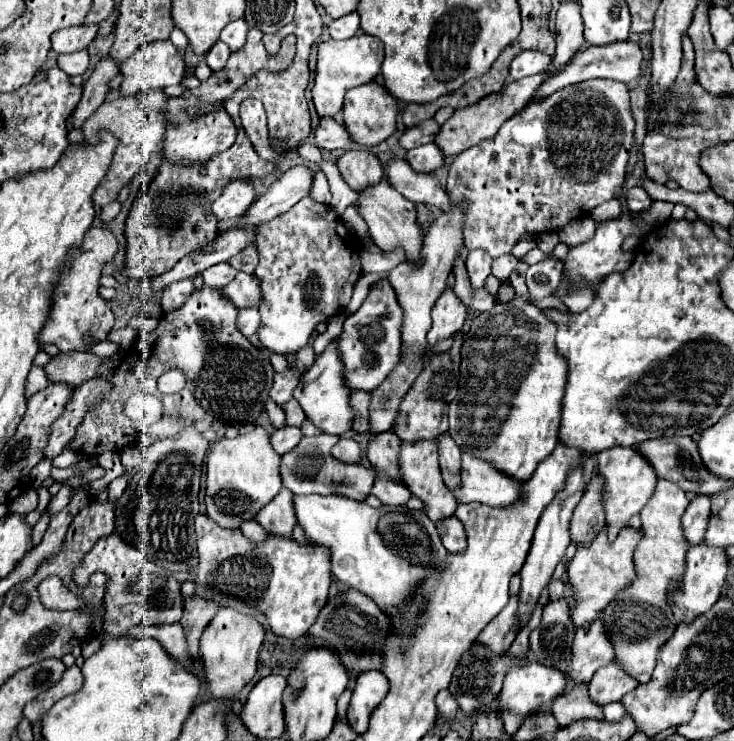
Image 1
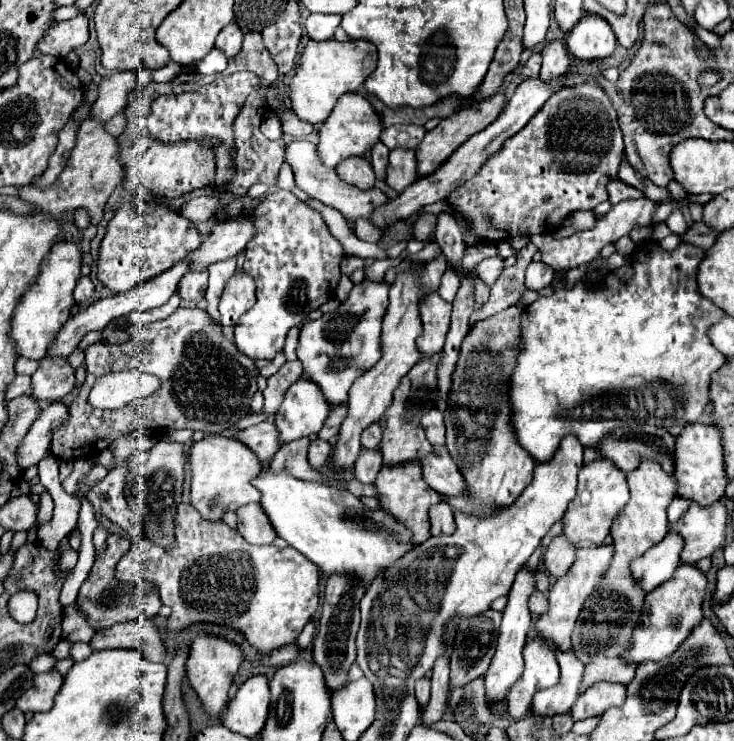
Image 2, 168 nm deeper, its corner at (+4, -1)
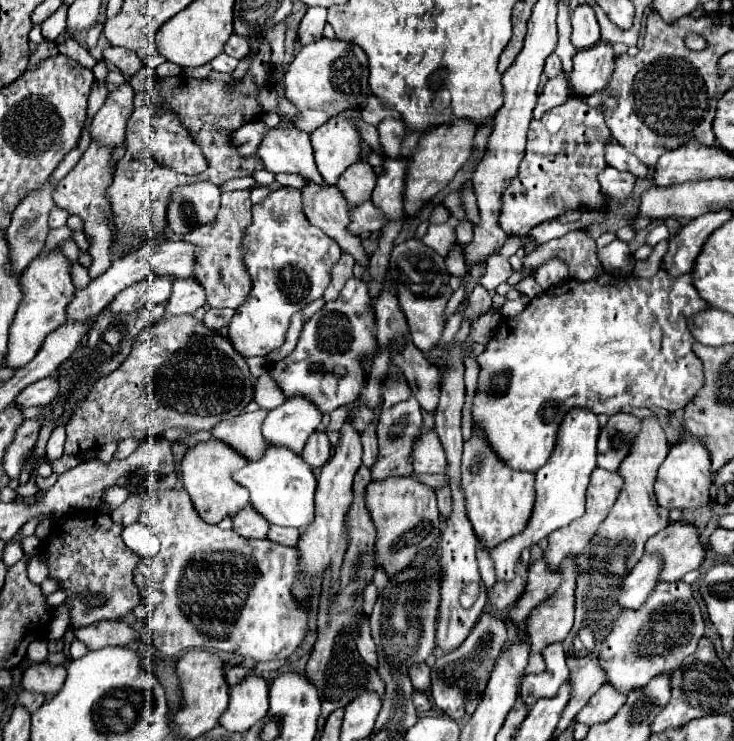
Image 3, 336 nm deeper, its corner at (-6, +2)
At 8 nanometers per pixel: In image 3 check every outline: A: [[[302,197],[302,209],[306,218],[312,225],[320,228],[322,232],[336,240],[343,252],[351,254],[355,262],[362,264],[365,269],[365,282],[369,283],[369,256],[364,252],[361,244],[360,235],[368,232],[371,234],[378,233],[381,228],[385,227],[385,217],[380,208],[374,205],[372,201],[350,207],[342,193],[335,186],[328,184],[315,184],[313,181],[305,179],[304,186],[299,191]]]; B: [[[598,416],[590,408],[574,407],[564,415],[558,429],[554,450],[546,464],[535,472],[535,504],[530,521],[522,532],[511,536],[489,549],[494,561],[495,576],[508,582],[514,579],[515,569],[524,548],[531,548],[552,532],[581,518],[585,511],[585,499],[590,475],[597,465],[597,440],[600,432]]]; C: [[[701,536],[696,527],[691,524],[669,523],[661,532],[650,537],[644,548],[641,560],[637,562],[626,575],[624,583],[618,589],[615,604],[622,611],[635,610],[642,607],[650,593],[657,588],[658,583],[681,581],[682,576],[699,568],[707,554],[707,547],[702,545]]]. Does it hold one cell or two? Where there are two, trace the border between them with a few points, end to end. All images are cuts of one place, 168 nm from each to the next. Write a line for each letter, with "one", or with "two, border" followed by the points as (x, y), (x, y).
A: two, border (351, 207), (348, 210), (349, 222), (347, 228), (359, 237)
B: one
C: two, border (645, 553), (655, 553), (661, 559), (662, 568), (658, 575), (659, 582)

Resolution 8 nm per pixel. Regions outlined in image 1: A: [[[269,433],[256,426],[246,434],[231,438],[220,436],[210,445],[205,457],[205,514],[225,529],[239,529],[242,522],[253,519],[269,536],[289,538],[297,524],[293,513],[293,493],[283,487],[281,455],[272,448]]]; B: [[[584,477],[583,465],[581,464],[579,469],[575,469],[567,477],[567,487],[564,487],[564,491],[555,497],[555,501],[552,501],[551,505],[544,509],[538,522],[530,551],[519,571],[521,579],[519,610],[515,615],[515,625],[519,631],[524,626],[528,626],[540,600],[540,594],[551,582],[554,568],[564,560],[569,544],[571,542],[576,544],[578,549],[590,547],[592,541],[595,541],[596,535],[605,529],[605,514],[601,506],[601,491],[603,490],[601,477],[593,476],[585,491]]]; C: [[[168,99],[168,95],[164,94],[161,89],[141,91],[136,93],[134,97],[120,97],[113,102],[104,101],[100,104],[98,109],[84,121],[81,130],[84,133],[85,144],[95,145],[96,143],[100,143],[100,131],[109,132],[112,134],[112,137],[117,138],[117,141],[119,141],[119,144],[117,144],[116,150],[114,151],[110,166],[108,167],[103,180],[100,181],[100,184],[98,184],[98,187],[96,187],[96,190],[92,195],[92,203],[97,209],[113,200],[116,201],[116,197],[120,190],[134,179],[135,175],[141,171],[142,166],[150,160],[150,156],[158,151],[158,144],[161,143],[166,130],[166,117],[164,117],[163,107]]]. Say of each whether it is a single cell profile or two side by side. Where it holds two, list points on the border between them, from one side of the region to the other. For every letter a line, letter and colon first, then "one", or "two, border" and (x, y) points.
A: two, border (283, 487), (267, 503), (253, 518)
B: two, border (584, 491), (573, 508), (569, 519), (568, 537), (571, 541)
C: one

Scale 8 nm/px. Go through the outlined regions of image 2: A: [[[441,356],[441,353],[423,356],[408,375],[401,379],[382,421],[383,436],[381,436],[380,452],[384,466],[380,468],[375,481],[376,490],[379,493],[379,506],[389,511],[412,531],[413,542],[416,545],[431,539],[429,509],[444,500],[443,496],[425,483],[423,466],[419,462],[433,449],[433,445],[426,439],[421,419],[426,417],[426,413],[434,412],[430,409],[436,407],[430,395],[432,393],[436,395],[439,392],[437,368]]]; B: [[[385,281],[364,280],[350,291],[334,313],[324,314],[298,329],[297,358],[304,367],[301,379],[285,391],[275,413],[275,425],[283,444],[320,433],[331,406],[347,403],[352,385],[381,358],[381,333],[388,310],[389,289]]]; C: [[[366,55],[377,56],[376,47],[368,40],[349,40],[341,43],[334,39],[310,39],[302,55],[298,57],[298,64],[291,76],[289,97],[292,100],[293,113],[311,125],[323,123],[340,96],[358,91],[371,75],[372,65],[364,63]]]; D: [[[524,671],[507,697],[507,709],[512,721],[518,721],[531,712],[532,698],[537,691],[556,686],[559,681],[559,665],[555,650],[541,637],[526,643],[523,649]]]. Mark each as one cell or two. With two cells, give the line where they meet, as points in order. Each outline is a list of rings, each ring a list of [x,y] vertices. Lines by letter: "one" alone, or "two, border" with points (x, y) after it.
A: two, border (418, 462), (408, 461), (398, 465), (384, 465)
B: two, border (301, 379), (309, 378), (313, 381), (331, 405)
C: one
D: one

